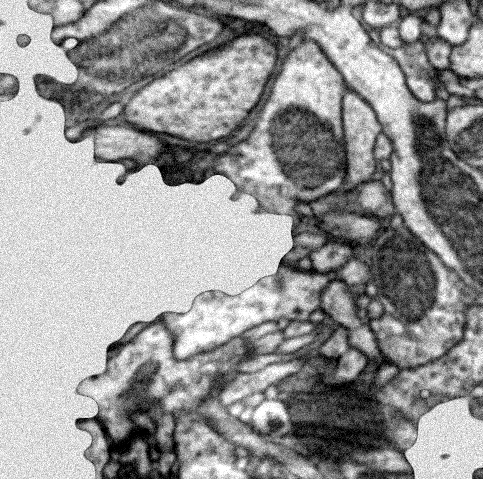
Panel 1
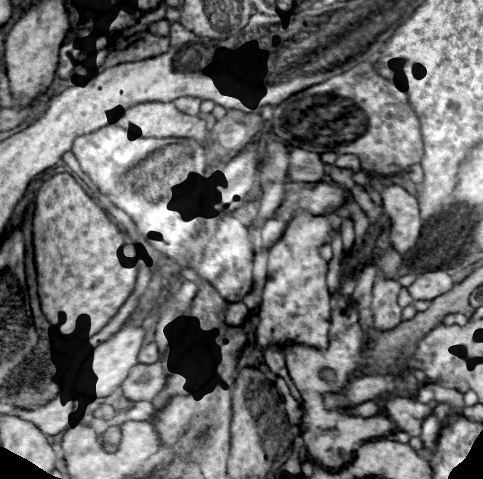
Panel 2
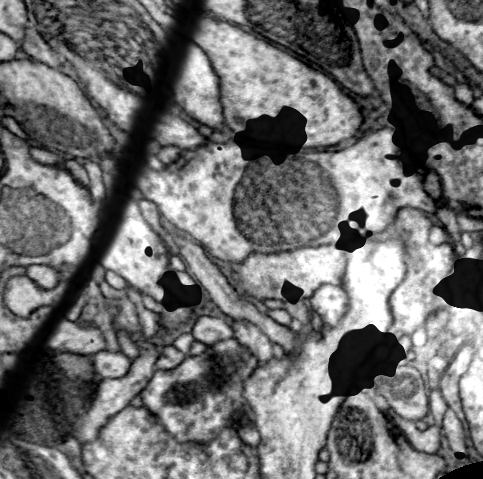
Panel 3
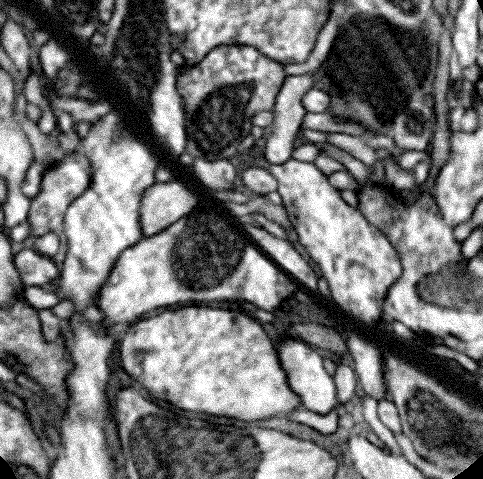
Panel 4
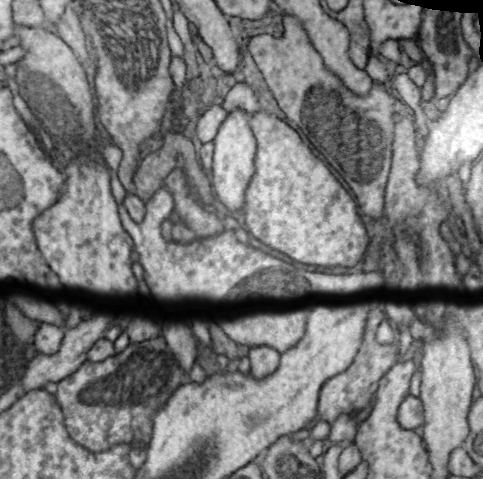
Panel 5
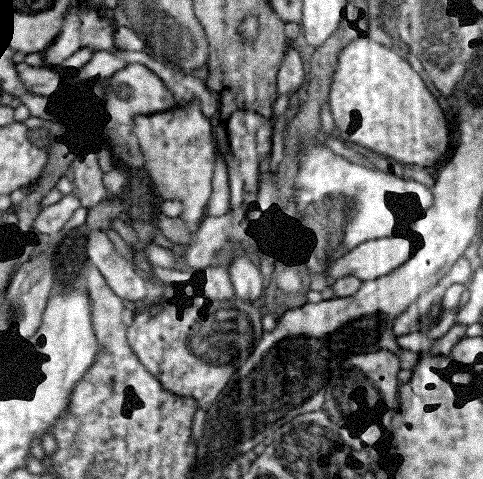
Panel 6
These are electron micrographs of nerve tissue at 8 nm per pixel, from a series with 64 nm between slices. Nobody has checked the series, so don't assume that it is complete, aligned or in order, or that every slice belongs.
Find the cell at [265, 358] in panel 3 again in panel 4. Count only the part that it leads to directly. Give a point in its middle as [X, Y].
[219, 175]

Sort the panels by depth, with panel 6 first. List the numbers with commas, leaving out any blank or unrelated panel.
6, 2, 1, 4, 5, 3

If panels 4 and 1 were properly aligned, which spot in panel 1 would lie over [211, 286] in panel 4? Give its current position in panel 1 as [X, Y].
[267, 123]

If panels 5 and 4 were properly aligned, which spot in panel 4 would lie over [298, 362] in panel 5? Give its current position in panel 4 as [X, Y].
[134, 186]

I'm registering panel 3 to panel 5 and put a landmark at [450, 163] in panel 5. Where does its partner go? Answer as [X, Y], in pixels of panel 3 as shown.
[411, 12]

